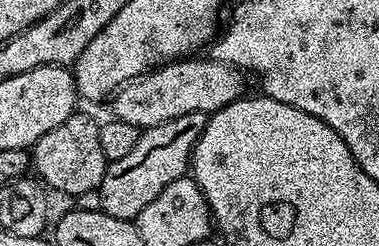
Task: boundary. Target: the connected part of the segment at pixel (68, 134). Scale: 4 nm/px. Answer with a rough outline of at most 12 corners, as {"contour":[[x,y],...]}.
{"contour":[[74,113],[31,148],[46,188],[98,190],[101,123]]}

